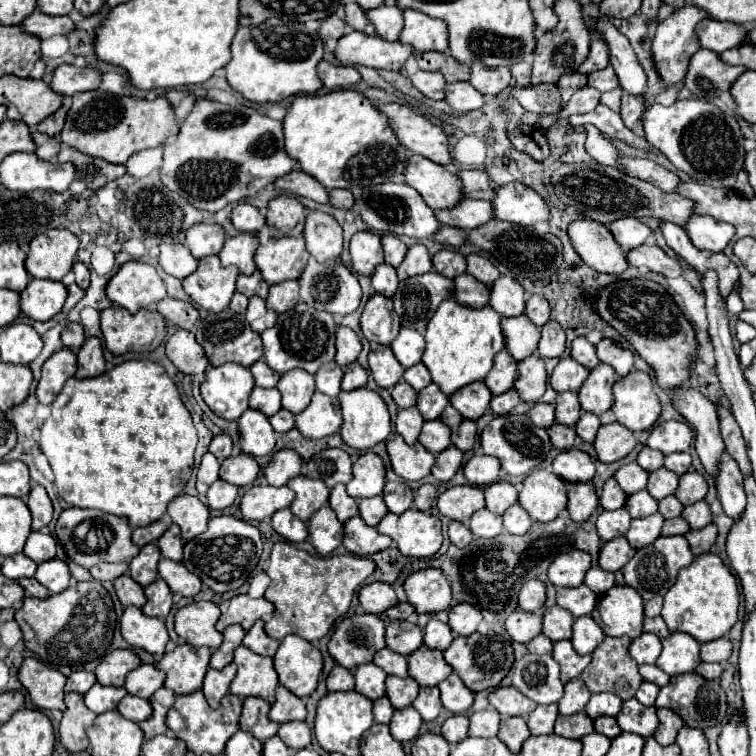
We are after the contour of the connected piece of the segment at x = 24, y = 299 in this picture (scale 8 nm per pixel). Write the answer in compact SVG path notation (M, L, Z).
M30 280L28 288L20 292L20 310L30 320L54 318L66 302L66 286L54 280Z

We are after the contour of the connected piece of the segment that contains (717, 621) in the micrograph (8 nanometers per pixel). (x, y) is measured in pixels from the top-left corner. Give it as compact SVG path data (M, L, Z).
M716 554L696 556L694 562L678 572L674 586L664 596L662 618L670 632L686 632L698 642L710 642L728 634L738 620L738 586L736 578Z

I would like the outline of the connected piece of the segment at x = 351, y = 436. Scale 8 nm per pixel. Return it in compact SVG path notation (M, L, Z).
M362 386L350 392L340 392L342 408L342 440L356 450L368 450L378 442L386 442L392 434L386 402L370 388Z

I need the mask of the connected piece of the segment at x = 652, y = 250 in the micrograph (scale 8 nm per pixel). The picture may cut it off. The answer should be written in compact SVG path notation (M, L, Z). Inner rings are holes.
M642 244L640 248L628 252L628 262L632 266L646 266L656 274L662 274L666 278L678 278L684 274L684 268L678 260L670 258L660 246L656 244Z

